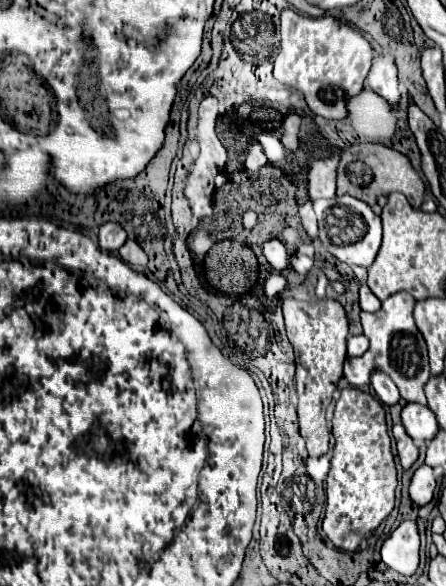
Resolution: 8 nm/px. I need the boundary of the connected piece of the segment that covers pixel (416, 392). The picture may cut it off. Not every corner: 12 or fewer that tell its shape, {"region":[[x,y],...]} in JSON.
{"region":[[398,291],[360,313],[370,347],[346,359],[354,387],[382,369],[402,399],[426,403],[430,377],[416,299]]}

